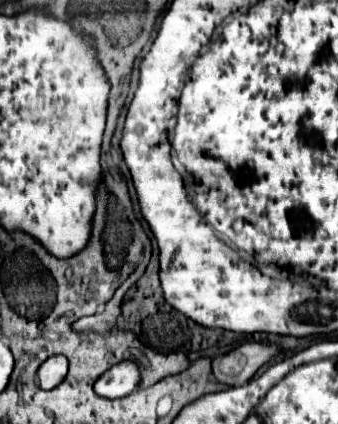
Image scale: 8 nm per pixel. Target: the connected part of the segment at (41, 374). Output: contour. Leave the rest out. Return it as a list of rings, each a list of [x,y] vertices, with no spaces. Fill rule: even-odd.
[[[50,356],[38,368],[38,374],[36,374],[38,386],[42,390],[52,390],[52,388],[56,388],[64,380],[66,372],[68,372],[68,360],[66,360],[66,356]]]

